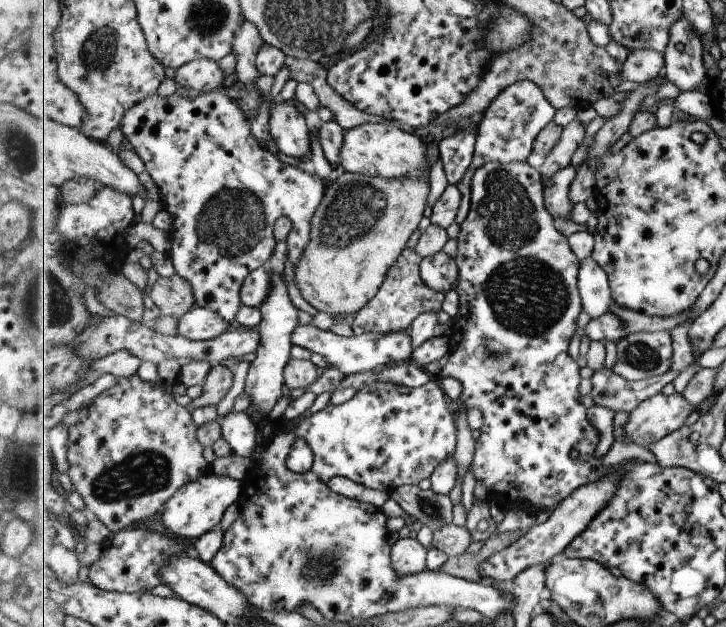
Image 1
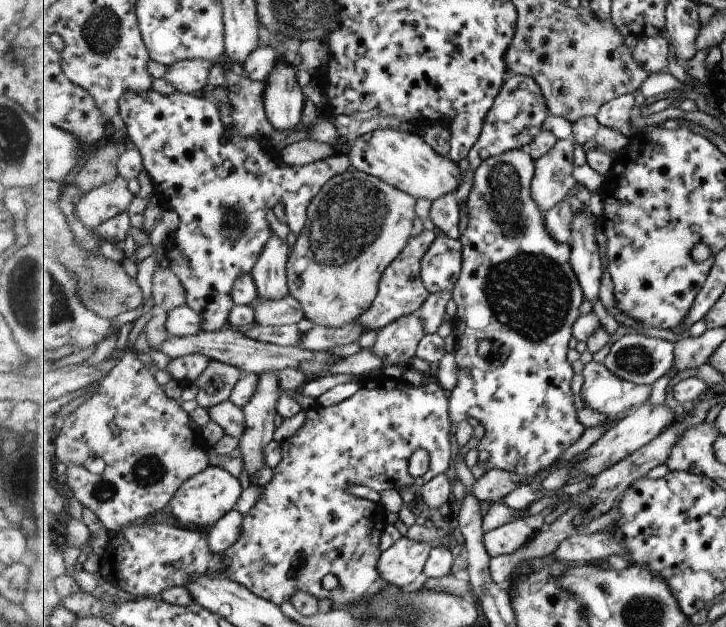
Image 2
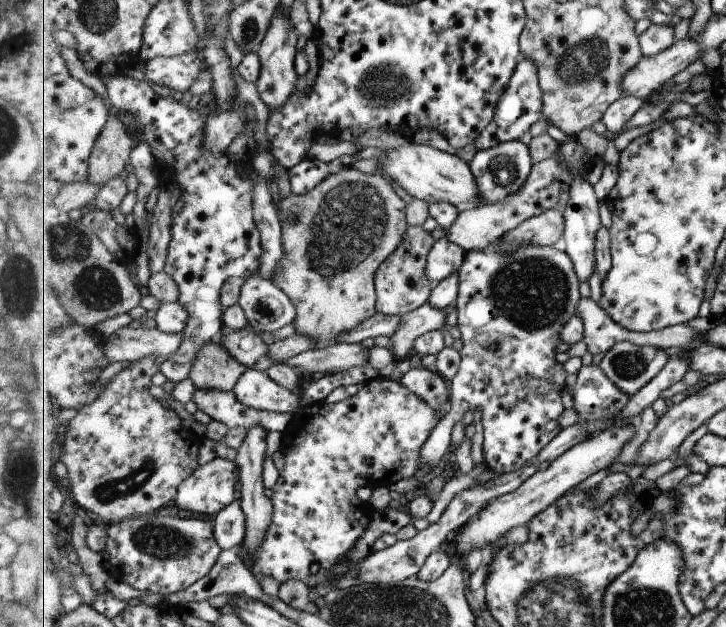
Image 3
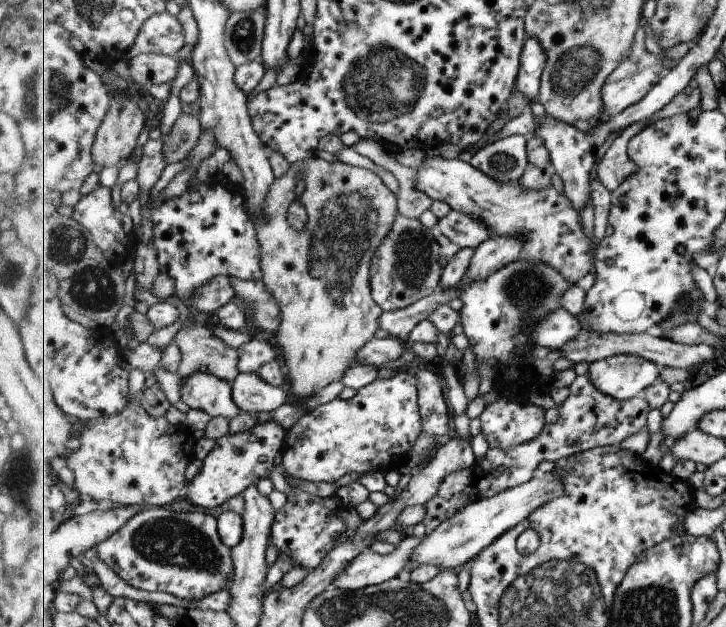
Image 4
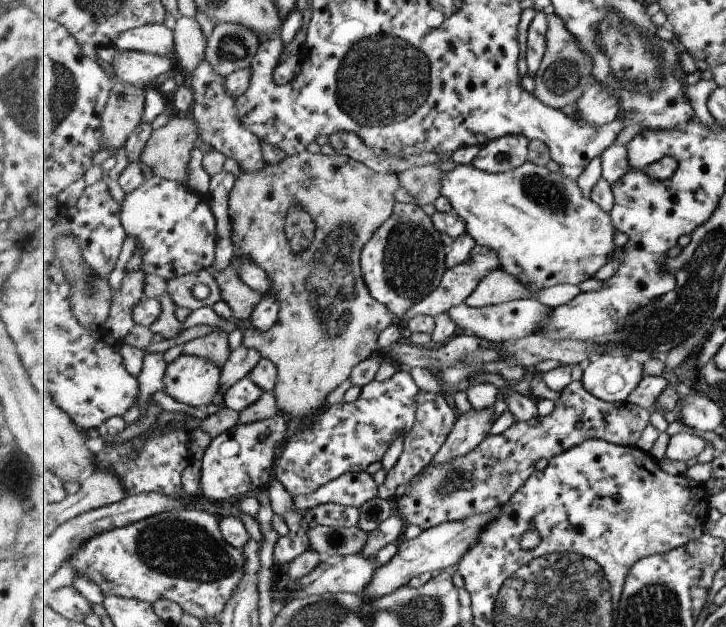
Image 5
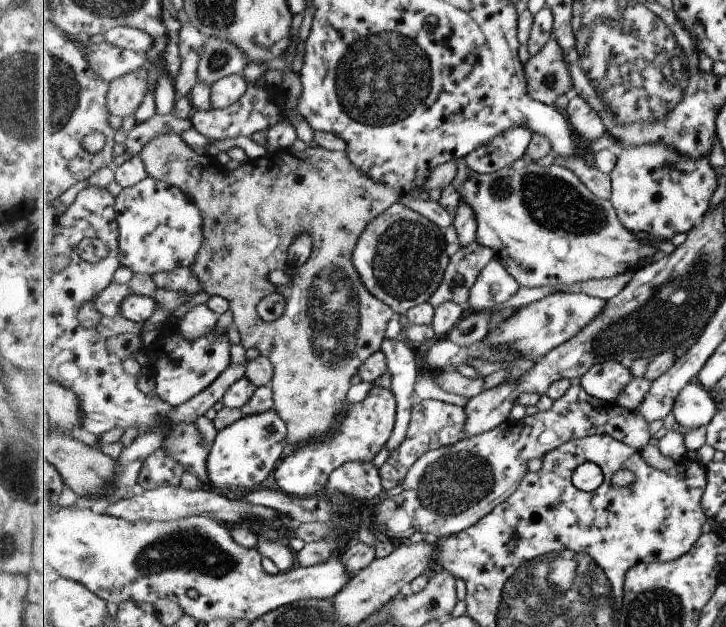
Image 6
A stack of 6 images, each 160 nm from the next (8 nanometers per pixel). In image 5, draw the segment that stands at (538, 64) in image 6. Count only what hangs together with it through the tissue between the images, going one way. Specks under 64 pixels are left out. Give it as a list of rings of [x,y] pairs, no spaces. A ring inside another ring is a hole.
[[[548,10],[549,30],[547,33],[546,55],[540,69],[534,76],[534,95],[553,108],[565,108],[567,104],[575,104],[583,96],[583,91],[595,82],[592,73],[592,58],[585,52],[577,39],[565,26],[563,18]]]

